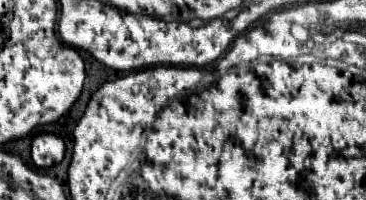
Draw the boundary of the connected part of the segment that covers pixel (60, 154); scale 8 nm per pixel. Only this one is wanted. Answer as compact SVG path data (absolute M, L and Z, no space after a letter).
M36 133L32 137L32 161L36 167L52 167L64 159L66 145L54 133Z

